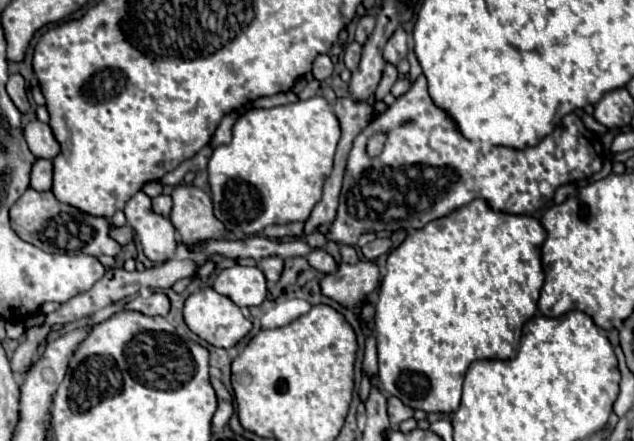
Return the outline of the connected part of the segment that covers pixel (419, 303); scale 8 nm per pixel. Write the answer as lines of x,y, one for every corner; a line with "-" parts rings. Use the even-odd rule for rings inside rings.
475,199
463,209
451,213
449,217
437,219
427,223
421,231
411,233
395,251
389,253
387,259
387,273
379,287
379,301
375,305
374,330
377,339
377,355
379,355
379,379
385,393
401,399
411,409
421,409
425,413
443,413
453,415
459,409
461,401
461,383
467,367
477,359
511,359
517,349
517,341
522,335
523,323
533,317
537,311
537,299
543,285
543,267
541,267
541,255
539,249
545,241
545,229
541,223
533,217
525,215
505,215
501,211
491,211
487,201

